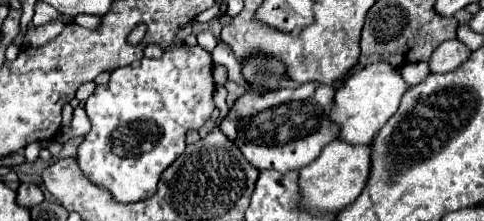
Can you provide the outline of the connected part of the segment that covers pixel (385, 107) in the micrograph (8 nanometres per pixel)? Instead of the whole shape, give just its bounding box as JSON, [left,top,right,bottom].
[331,63,409,145]

